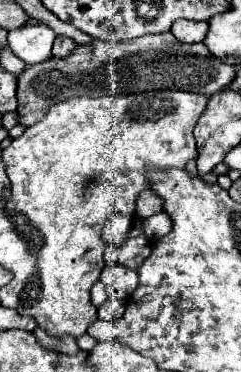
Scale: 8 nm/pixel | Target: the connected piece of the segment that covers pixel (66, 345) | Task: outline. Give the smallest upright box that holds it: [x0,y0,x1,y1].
[35,327,79,355]

